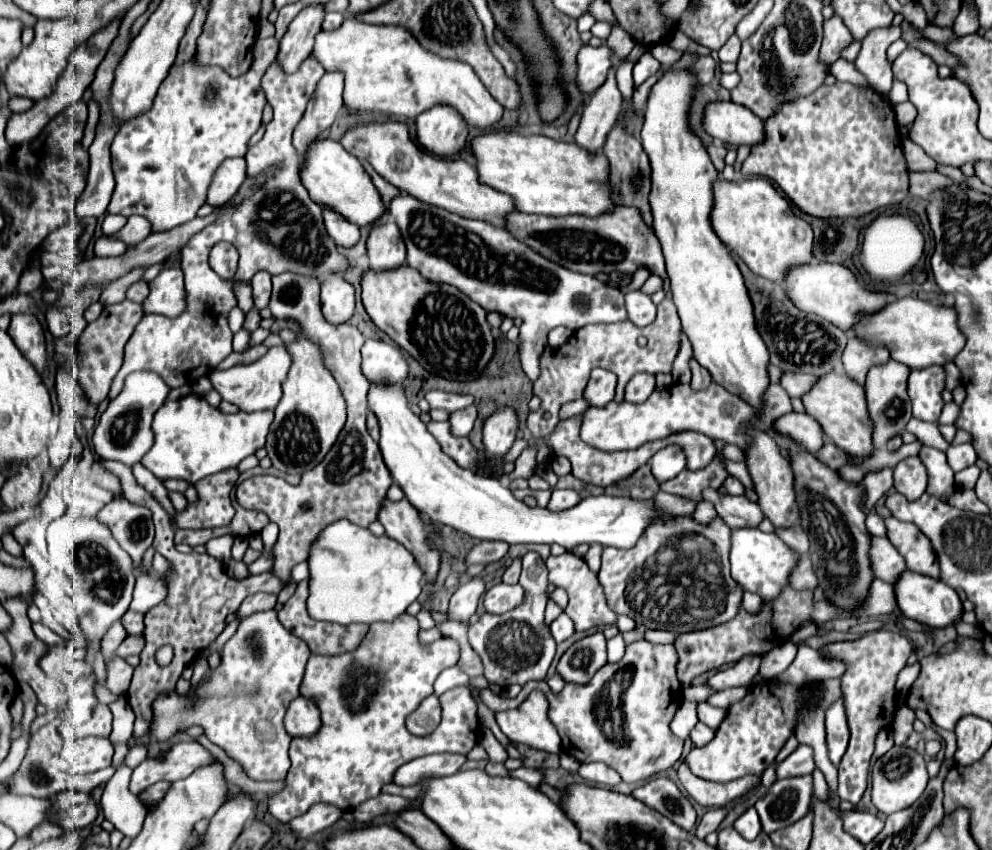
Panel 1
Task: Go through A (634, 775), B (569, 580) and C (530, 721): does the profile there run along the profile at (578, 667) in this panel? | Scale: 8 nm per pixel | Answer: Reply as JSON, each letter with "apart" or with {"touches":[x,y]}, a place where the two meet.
{"A":{"touches":[590,680]},"B":{"touches":[593,629]},"C":"apart"}

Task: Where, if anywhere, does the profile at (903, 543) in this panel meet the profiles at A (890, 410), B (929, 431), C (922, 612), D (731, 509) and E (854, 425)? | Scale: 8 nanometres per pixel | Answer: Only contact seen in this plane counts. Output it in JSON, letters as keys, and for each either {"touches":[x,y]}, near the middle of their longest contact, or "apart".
{"A":"apart","B":"apart","C":{"touches":[922,574]},"D":"apart","E":"apart"}

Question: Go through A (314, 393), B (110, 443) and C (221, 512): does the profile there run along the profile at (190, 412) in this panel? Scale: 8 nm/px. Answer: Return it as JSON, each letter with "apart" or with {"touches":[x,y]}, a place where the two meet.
{"A":{"touches":[268,428]},"B":{"touches":[152,430]},"C":{"touches":[214,473]}}

